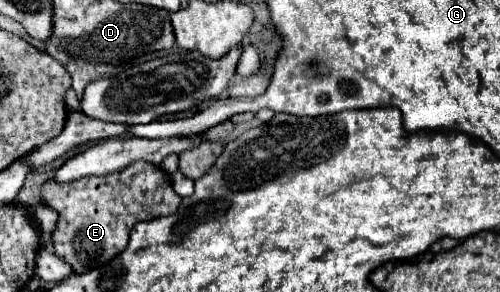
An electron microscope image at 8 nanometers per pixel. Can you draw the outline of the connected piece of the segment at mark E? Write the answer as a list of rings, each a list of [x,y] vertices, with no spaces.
[[[146,161],[132,163],[114,175],[82,177],[66,185],[46,181],[42,185],[42,199],[60,215],[52,235],[54,253],[64,259],[74,273],[88,273],[108,263],[126,249],[130,229],[136,223],[174,215],[182,201],[172,189],[170,175],[166,175],[162,167],[158,169]]]

